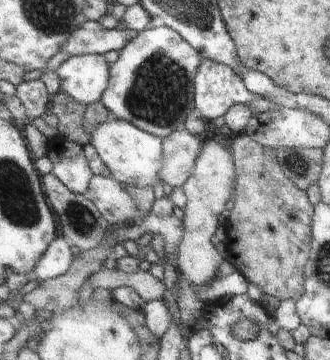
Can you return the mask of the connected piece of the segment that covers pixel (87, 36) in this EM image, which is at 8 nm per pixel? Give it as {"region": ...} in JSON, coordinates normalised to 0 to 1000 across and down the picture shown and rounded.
{"region":[[[291,58],[255,61],[218,106],[188,128],[188,144],[209,158],[255,150],[321,150],[333,139],[370,139],[394,111],[418,106],[430,89],[394,83],[379,72],[318,81]]]}

